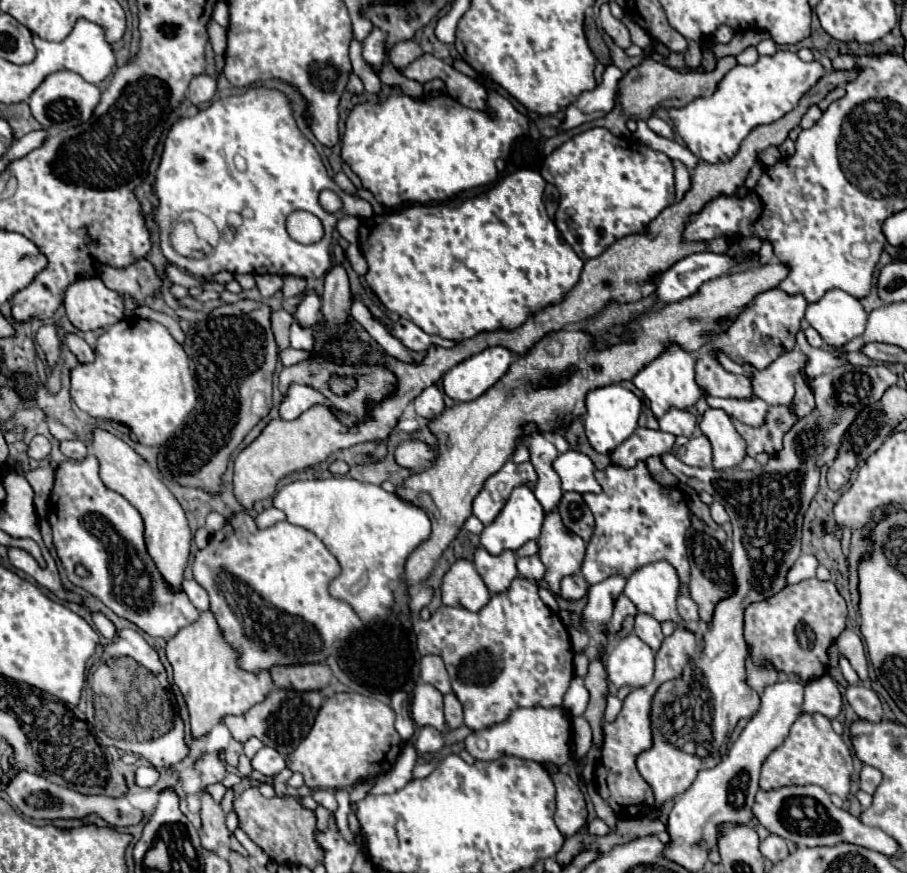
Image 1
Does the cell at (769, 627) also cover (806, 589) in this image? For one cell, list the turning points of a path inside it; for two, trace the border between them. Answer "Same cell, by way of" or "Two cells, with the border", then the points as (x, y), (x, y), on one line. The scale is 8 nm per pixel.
Same cell, by way of (769, 625)

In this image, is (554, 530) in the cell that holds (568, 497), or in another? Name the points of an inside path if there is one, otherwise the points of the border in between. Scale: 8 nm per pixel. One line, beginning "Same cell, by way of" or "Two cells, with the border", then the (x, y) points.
Two cells, with the border (557, 510), (565, 528), (588, 543)

